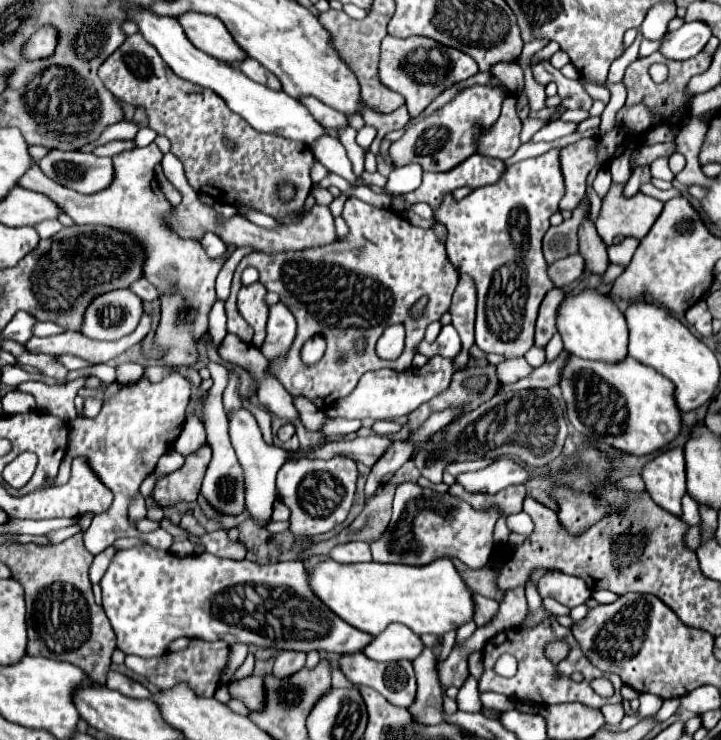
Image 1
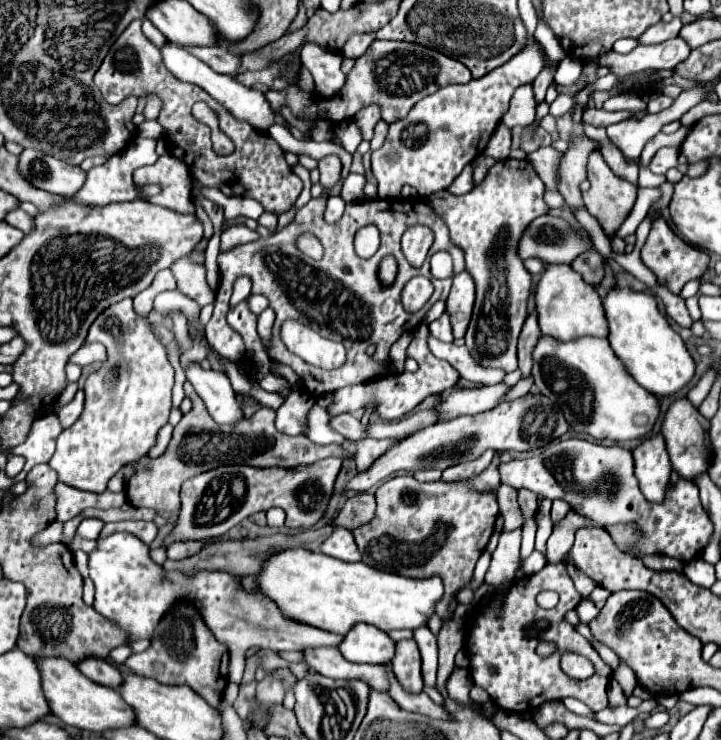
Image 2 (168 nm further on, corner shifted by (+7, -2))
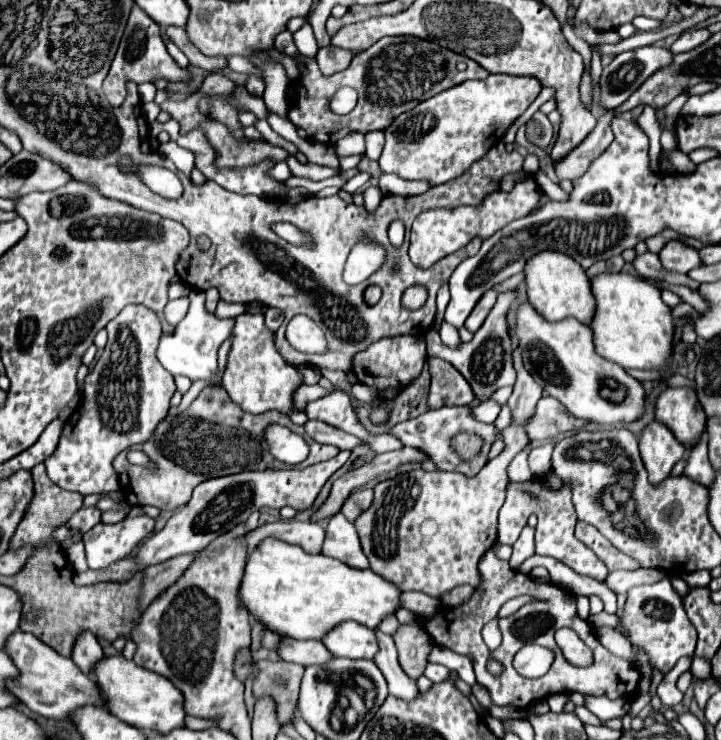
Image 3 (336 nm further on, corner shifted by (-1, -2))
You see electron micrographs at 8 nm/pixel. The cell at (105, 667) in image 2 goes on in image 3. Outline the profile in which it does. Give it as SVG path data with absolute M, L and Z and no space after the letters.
M82 630L76 638L76 646L72 648L72 660L74 664L84 672L84 674L90 674L92 672L92 666L104 656L98 640L94 634L88 634L88 630Z

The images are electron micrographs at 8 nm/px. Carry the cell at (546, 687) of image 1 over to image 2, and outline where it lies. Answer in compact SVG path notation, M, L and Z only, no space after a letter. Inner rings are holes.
M546 564L540 572L524 576L522 580L514 580L508 594L502 600L500 610L490 614L476 614L474 620L468 622L468 656L470 656L470 676L476 686L484 688L492 702L502 710L512 710L518 714L528 714L536 710L540 704L562 698L578 698L588 704L594 712L608 706L608 682L610 682L610 666L598 656L592 644L580 636L572 624L564 620L564 614L578 606L582 596L574 588L574 582L568 578L564 564ZM542 590L554 590L560 594L560 602L552 610L544 610L536 604L536 594ZM540 640L556 642L558 650L550 658L540 658L536 654L536 646ZM564 652L574 652L588 658L594 664L594 676L588 680L574 680L566 676L560 668L560 656Z

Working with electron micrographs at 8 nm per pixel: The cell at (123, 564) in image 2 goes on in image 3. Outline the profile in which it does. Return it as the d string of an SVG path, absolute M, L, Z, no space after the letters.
M132 516L116 524L98 524L82 536L88 568L106 568L126 558L154 528L150 516Z

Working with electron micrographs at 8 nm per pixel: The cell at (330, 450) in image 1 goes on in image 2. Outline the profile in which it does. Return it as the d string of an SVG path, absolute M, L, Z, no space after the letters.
M190 382L184 384L184 390L188 398L192 400L194 408L182 416L178 426L174 428L172 440L166 448L166 452L156 458L142 458L138 460L136 474L132 476L126 496L128 502L136 508L152 508L156 512L168 512L174 514L180 510L180 486L184 480L212 470L222 464L248 464L248 466L282 466L282 468L296 468L300 464L312 464L328 456L336 456L342 460L354 460L354 454L348 454L342 446L328 444L320 446L310 442L306 436L286 436L276 430L276 410L272 408L260 408L252 418L244 418L236 426L218 426L210 414L204 408L204 402L198 398L194 386Z

